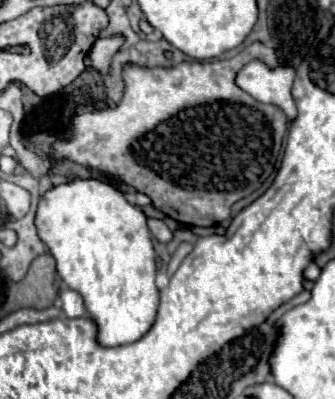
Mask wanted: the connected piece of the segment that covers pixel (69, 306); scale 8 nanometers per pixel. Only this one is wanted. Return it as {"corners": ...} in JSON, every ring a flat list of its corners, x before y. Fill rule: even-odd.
{"corners":[[63,288,59,294,59,302,61,302,61,310,67,318,85,318,85,306,83,306,83,298,69,288]]}

